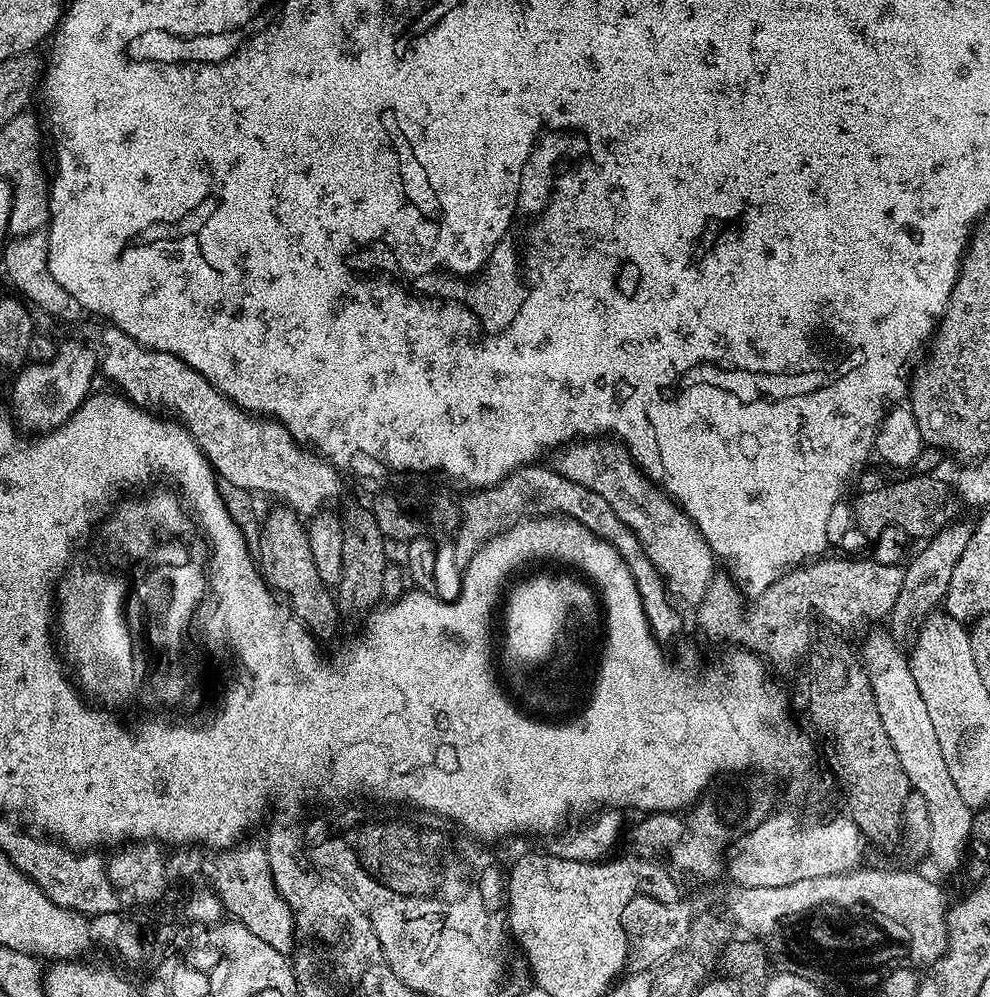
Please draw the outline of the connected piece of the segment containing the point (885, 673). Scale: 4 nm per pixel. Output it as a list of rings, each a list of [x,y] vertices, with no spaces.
[[[891,631],[872,632],[864,640],[862,665],[873,687],[882,730],[886,730],[890,746],[894,746],[894,754],[898,754],[898,762],[902,762],[902,770],[906,770],[913,792],[922,794],[926,800],[930,816],[927,855],[932,856],[932,864],[940,872],[956,872],[959,868],[961,871],[968,852],[974,812],[962,802],[958,786],[954,786],[954,778],[950,778],[950,770],[946,770],[946,758],[942,758],[942,749],[938,747],[926,702],[922,702],[922,694],[918,694],[909,657],[905,653],[903,656],[899,647],[901,645]]]

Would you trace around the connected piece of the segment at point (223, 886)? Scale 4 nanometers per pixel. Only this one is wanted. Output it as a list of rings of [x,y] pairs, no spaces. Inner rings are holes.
[[[241,843],[223,850],[213,851],[205,855],[203,879],[208,879],[207,887],[219,896],[220,903],[224,905],[227,915],[236,920],[250,934],[262,938],[274,950],[288,954],[295,949],[296,923],[292,917],[290,906],[278,894],[274,886],[274,878],[270,874],[268,849],[263,843]],[[212,855],[212,856],[211,856]]]

